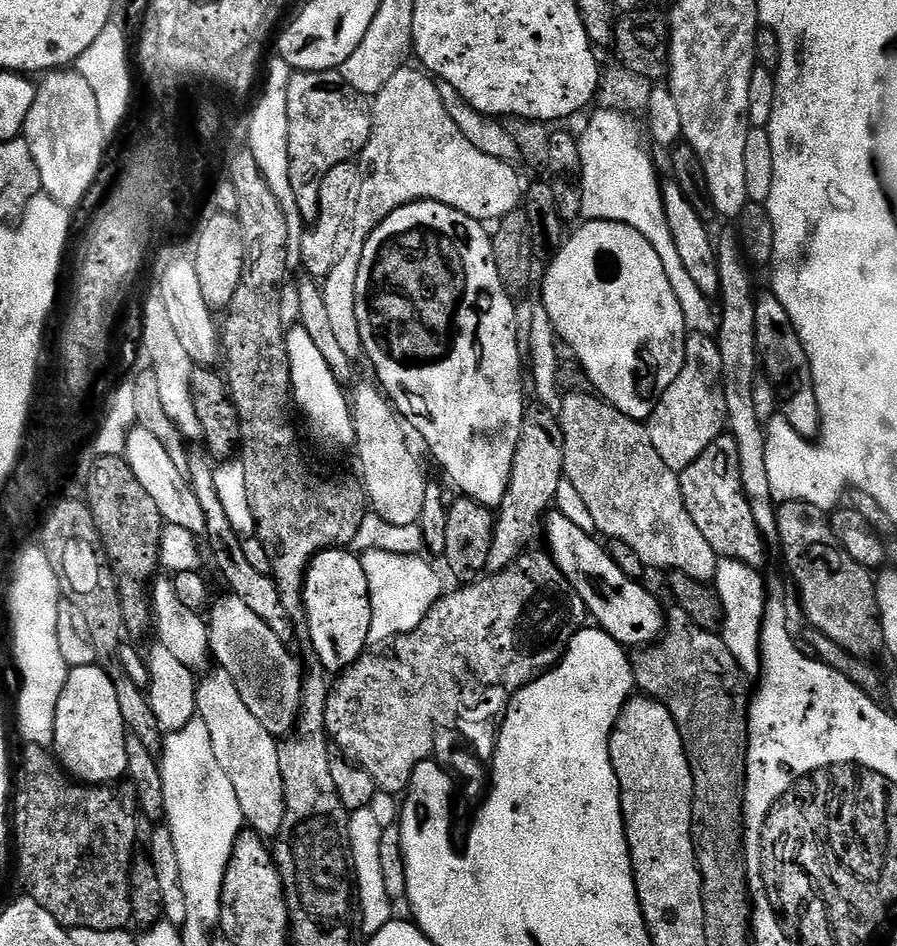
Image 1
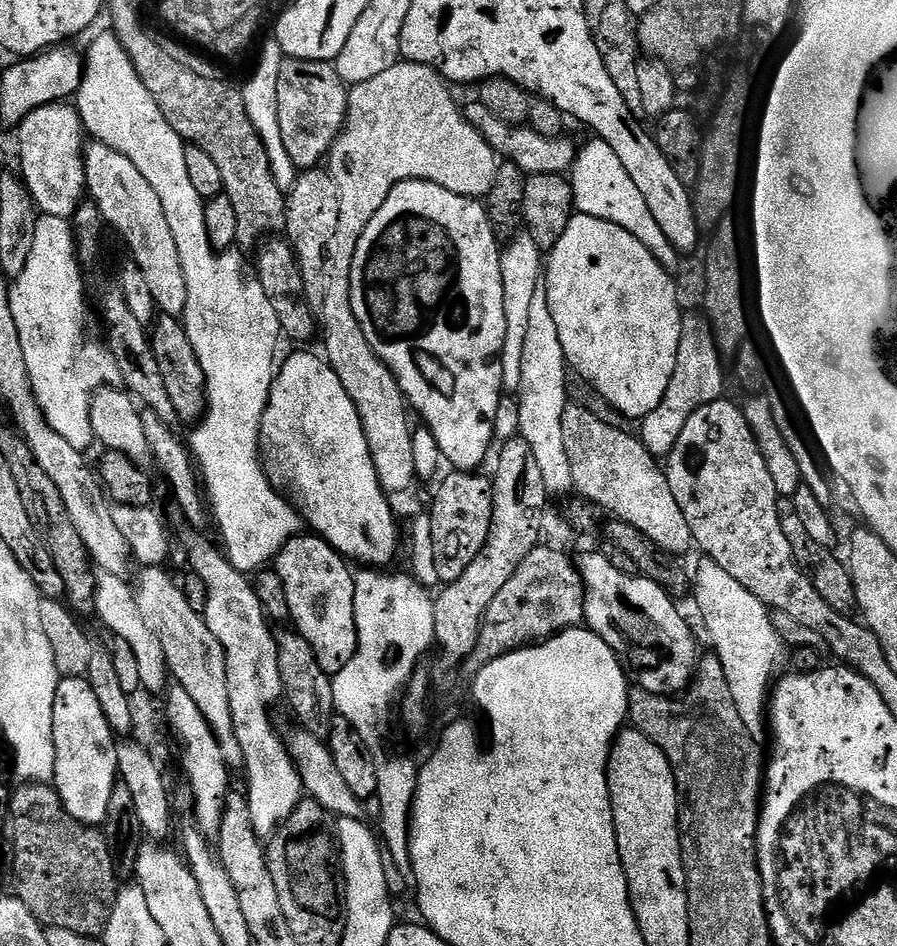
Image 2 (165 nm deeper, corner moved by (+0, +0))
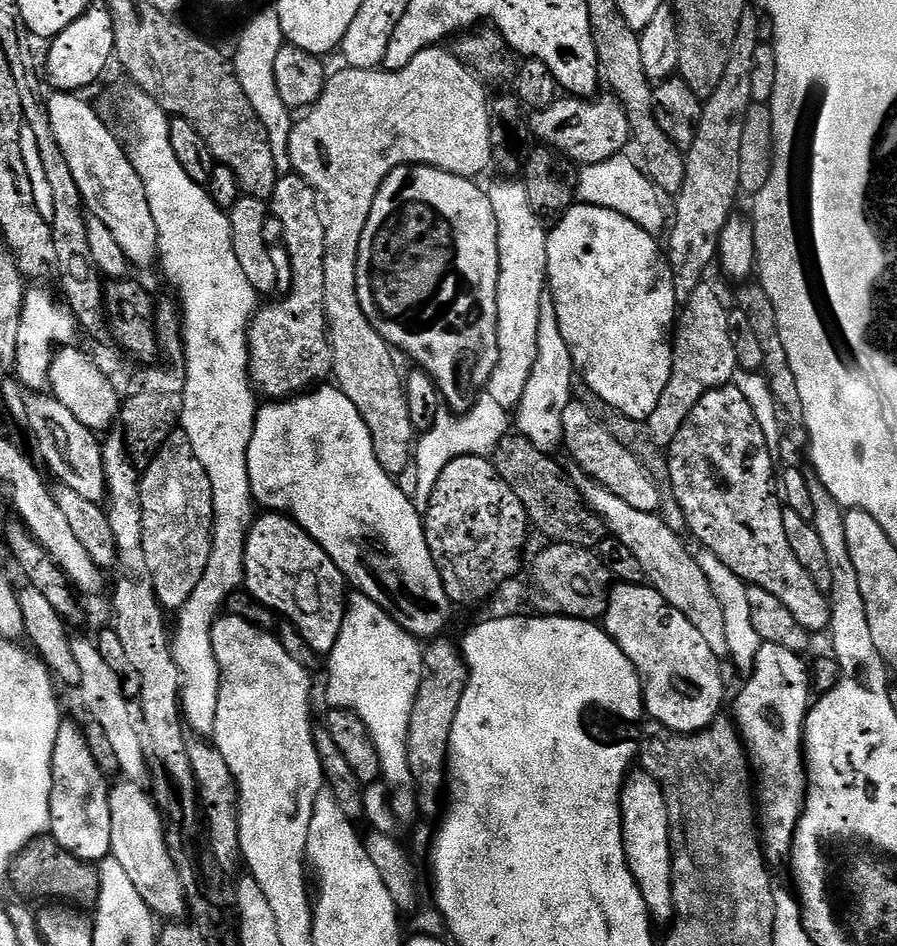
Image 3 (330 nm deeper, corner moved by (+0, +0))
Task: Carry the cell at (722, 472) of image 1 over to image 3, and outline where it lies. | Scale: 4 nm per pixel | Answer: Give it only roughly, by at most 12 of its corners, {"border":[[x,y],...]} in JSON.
{"border":[[711,388],[666,453],[687,531],[819,634],[742,391]]}

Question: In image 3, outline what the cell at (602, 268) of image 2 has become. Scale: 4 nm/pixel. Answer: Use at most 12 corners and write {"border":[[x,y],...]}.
{"border":[[577,202],[547,291],[575,371],[647,422],[678,305],[657,237]]}

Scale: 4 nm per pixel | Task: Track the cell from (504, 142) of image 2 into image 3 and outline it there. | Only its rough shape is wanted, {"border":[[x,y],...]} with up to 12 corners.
{"border":[[571,94],[527,117],[541,145],[577,166],[628,147],[611,94]]}

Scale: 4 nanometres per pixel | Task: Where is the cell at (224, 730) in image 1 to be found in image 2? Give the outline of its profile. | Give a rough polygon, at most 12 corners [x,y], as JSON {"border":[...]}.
{"border":[[163,567],[134,579],[171,679],[243,765],[224,648]]}

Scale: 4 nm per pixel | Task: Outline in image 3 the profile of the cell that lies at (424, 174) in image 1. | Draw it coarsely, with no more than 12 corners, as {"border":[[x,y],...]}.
{"border":[[444,46],[341,67],[293,123],[322,201],[332,376],[389,476],[413,463],[404,376],[358,302],[382,182],[480,178],[490,96]]}

